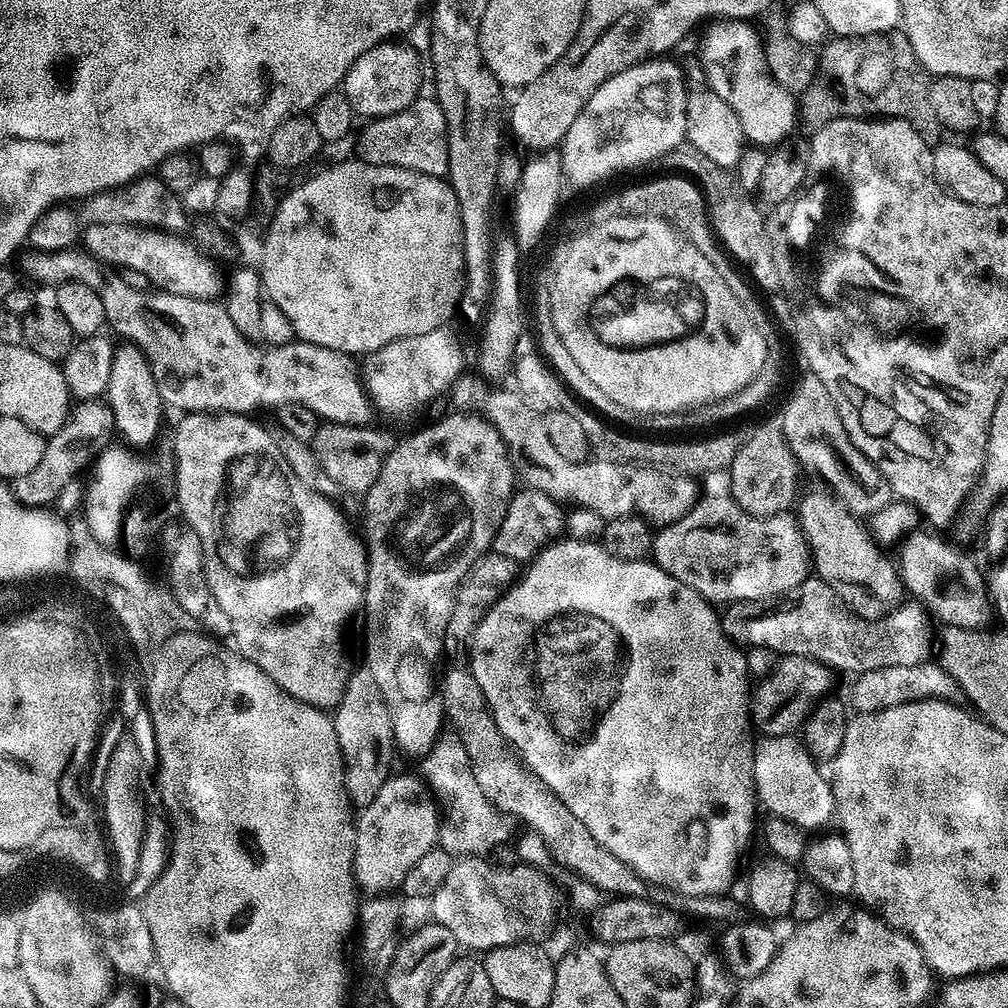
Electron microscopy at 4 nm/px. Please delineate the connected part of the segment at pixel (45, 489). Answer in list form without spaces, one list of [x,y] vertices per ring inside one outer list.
[[[96,398],[75,403],[69,409],[69,414],[64,420],[63,426],[47,437],[40,462],[30,470],[30,473],[13,483],[12,489],[16,498],[23,504],[32,507],[51,505],[50,502],[54,501],[63,492],[86,458],[86,450],[80,444],[90,442],[96,438],[104,440],[108,435],[113,435],[113,432],[112,409],[108,407],[107,403]]]

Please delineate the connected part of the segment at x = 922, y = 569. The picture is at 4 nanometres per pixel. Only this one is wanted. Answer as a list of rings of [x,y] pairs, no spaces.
[[[917,530],[906,536],[900,547],[898,567],[905,589],[921,604],[927,606],[950,628],[987,629],[994,603],[986,583],[986,576],[964,552],[959,552],[943,540],[943,535]]]

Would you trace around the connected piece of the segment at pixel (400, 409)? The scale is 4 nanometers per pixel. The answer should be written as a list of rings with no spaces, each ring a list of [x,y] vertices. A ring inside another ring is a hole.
[[[447,327],[443,328],[435,328],[434,330],[430,330],[426,334],[414,334],[413,336],[406,336],[404,338],[398,338],[397,340],[390,341],[386,345],[382,345],[378,349],[374,349],[367,353],[363,357],[362,360],[362,385],[364,387],[364,391],[366,393],[367,399],[370,401],[371,407],[377,408],[378,411],[381,412],[384,416],[412,416],[415,414],[419,408],[424,408],[427,406],[431,400],[436,400],[440,395],[443,394],[444,391],[451,389],[453,385],[455,385],[456,381],[461,379],[462,372],[460,372],[460,367],[463,366],[464,360],[460,357],[460,344],[455,340],[454,337],[448,333],[449,329]]]

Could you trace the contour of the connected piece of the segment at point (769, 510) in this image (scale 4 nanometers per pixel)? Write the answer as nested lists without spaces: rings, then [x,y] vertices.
[[[779,427],[760,428],[745,439],[730,469],[732,475],[732,500],[746,510],[746,514],[758,518],[770,518],[779,512],[789,511],[797,503],[796,480],[792,471],[798,468],[796,456],[788,449]]]

